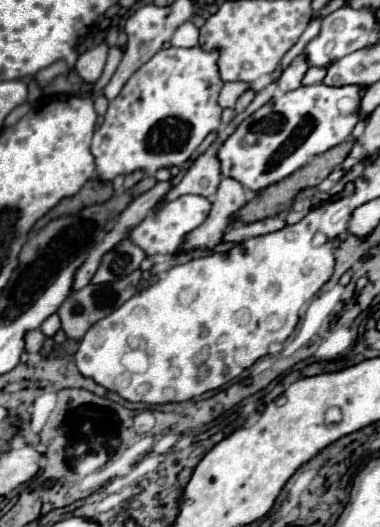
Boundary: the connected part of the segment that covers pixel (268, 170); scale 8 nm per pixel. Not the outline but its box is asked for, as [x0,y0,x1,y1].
[217,83,359,191]

